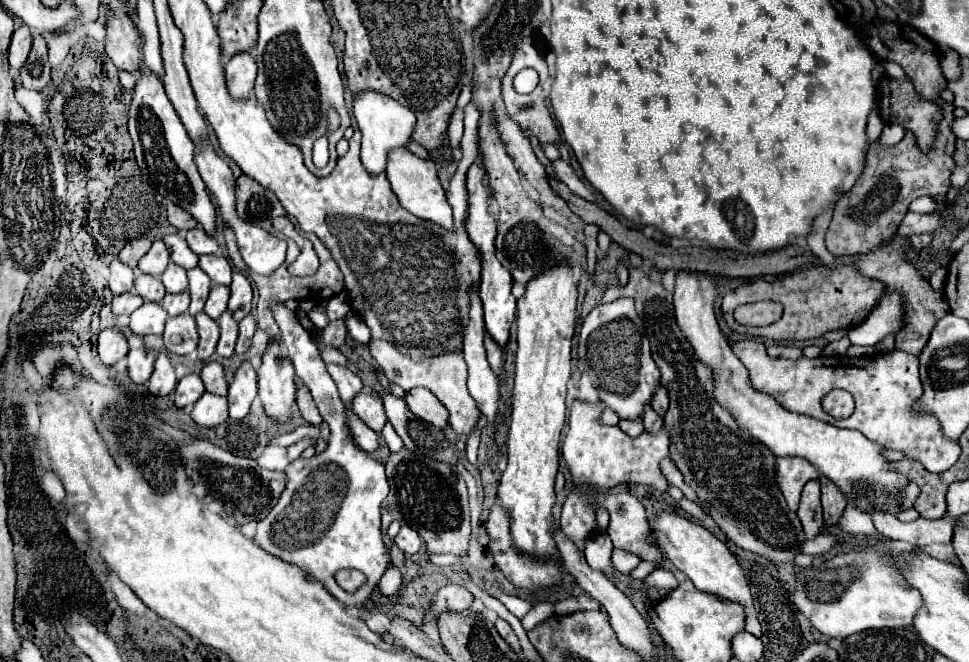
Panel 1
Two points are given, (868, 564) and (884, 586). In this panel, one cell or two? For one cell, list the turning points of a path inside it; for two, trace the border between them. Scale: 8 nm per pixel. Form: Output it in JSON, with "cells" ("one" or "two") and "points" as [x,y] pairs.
{"cells":"one","points":[[874,577]]}

